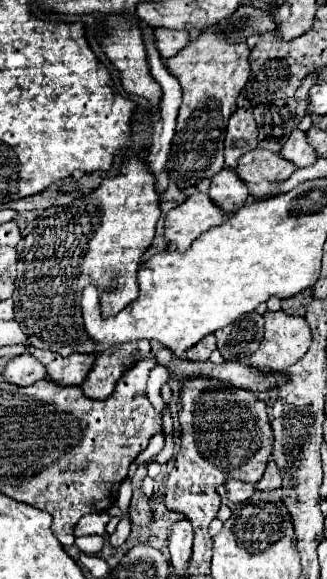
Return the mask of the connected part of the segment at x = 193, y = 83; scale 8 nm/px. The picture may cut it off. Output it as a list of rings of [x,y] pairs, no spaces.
[[[206,29],[202,31],[194,41],[190,41],[186,45],[186,49],[182,49],[178,55],[170,57],[164,61],[164,65],[168,67],[168,71],[180,81],[182,85],[182,105],[180,105],[180,113],[178,113],[178,125],[176,125],[176,135],[172,139],[172,151],[166,163],[166,171],[170,175],[170,179],[176,181],[178,187],[192,187],[198,185],[202,179],[210,179],[214,177],[218,171],[224,169],[224,135],[226,135],[226,123],[230,119],[230,115],[236,111],[236,97],[242,91],[242,87],[246,85],[246,79],[250,79],[250,47],[246,45],[246,41],[242,39],[242,43],[230,43],[230,39],[226,39],[226,35],[222,35],[222,31],[218,29]]]

